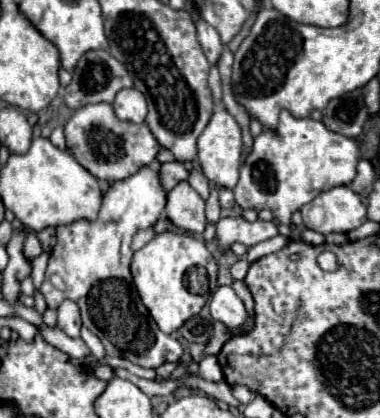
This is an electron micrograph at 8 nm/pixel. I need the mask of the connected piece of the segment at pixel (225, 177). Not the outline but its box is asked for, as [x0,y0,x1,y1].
[198,111,242,189]

